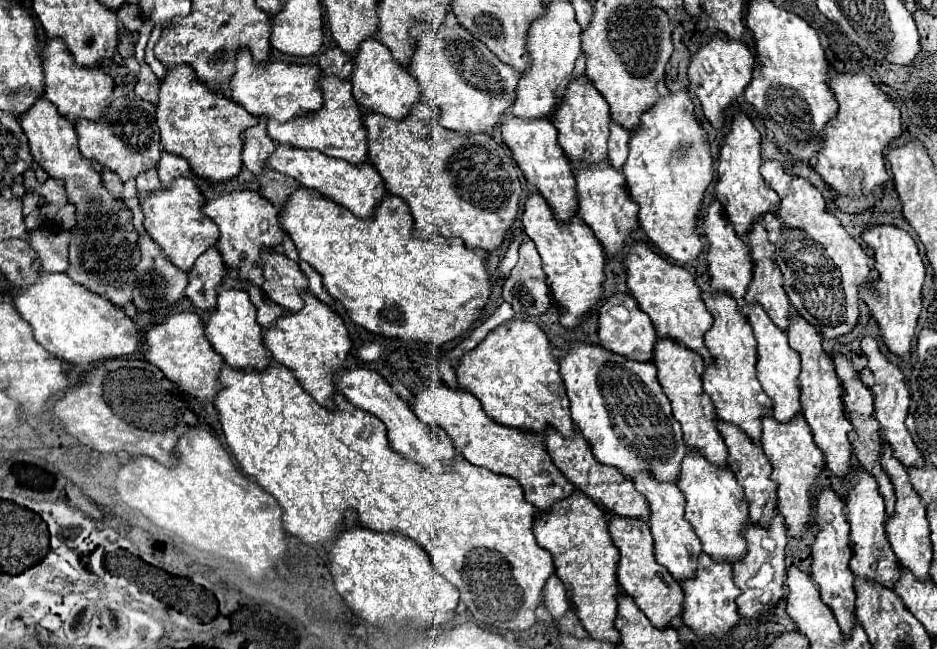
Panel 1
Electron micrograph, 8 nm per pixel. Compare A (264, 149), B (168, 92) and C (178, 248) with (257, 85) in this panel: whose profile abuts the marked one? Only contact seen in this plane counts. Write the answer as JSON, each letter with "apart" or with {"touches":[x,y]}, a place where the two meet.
{"A":{"touches":[261,116]},"B":{"touches":[240,105]},"C":"apart"}

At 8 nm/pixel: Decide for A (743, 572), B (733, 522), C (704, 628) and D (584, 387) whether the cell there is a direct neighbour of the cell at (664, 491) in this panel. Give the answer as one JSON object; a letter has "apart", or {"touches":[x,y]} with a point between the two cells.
{"A":"apart","B":{"touches":[686,519]},"C":{"touches":[695,568]},"D":{"touches":[653,474]}}

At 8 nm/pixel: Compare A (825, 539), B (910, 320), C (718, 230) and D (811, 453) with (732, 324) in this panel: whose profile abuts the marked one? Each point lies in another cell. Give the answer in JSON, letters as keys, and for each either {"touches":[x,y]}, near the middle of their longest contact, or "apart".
{"A":"apart","B":"apart","C":{"touches":[730,295]},"D":{"touches":[761,425]}}

